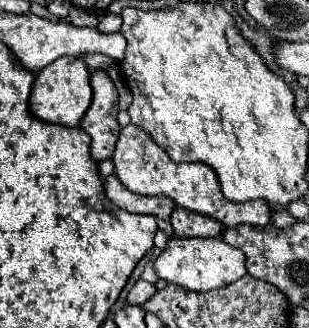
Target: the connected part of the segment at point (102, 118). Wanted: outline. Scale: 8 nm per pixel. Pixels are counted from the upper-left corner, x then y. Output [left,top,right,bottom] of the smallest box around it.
[80,71,120,161]

